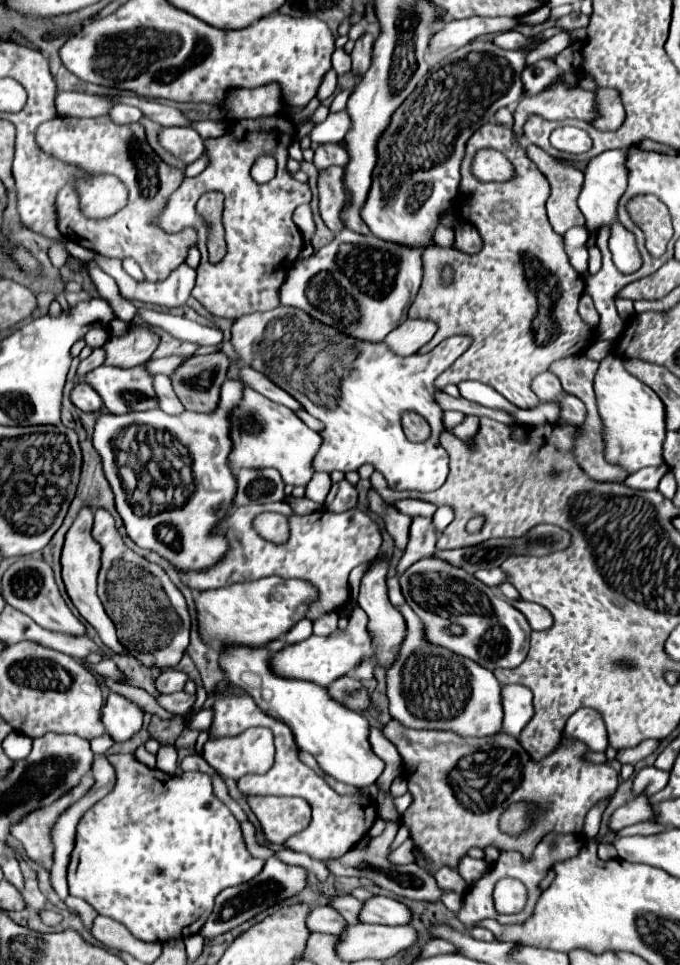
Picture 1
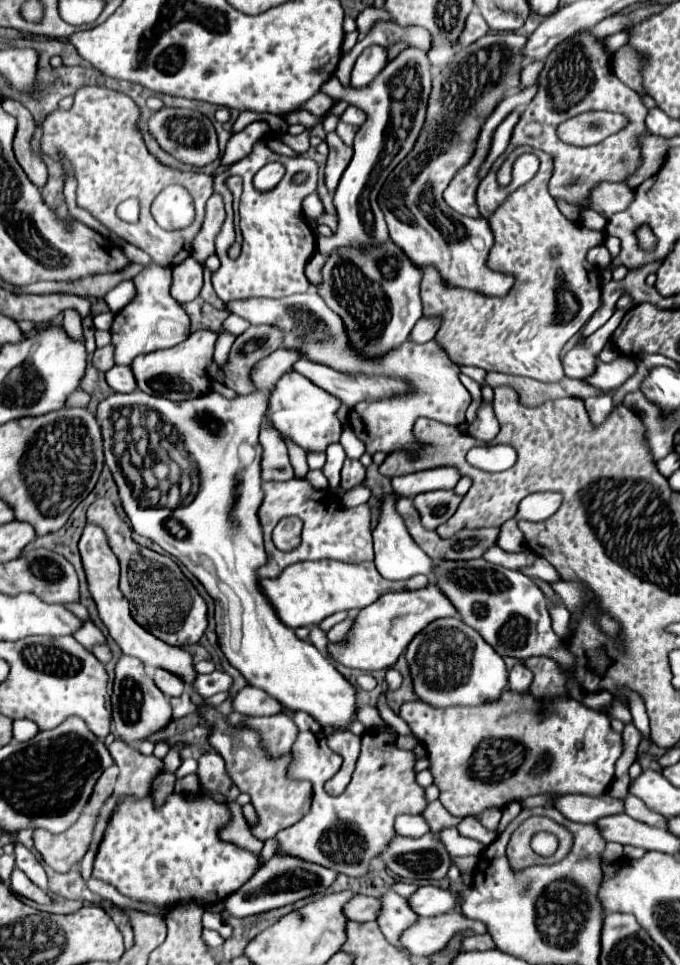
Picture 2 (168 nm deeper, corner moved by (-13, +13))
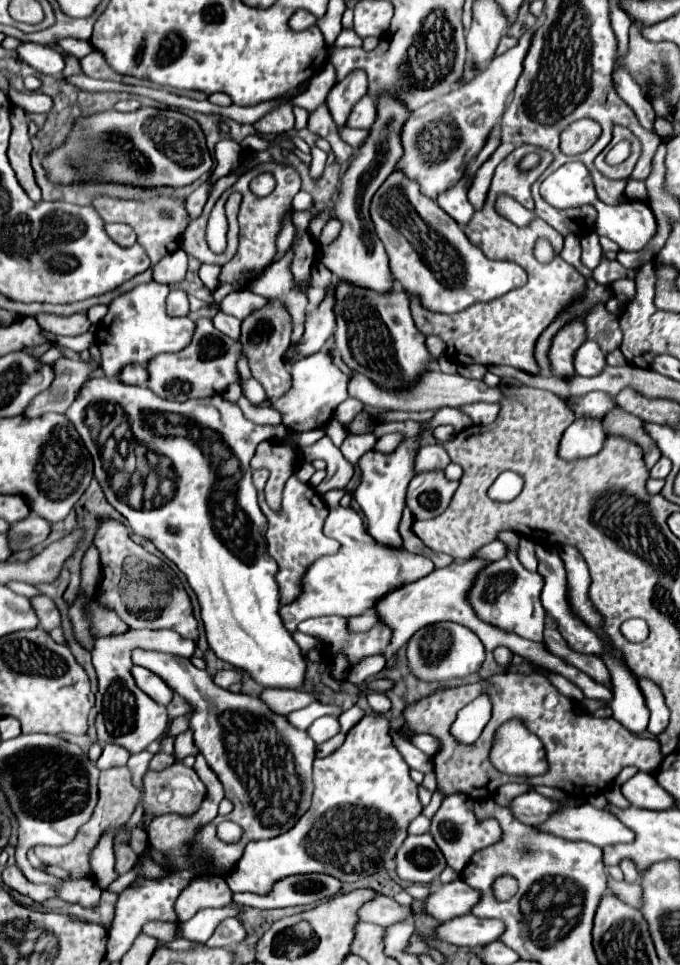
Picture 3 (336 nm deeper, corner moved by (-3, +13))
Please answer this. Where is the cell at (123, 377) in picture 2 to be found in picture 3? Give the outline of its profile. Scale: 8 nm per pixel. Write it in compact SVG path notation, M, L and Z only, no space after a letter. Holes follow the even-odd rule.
M136 362L134 364L128 364L120 372L120 380L122 382L128 382L128 384L134 384L134 386L144 386L146 380L148 380L148 370L146 370L146 366L136 364Z

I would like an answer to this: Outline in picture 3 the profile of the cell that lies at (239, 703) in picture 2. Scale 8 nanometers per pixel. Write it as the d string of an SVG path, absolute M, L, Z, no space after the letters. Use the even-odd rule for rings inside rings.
M264 690L260 694L260 698L264 698L264 702L268 702L268 706L272 710L276 710L278 714L290 714L298 708L308 706L310 702L316 700L316 692L304 692L304 690Z

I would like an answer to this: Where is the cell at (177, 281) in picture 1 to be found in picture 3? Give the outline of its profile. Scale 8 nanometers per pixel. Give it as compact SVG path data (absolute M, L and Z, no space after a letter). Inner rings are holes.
M170 290L168 294L168 314L170 316L188 316L190 304L188 296L182 290Z

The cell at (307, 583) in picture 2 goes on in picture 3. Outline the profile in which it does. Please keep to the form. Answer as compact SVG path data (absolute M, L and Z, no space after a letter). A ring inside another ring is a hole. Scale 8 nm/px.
M332 508L326 518L323 532L327 537L340 541L340 550L332 556L324 556L310 566L308 574L304 576L304 586L300 598L296 602L282 606L280 616L284 620L284 628L294 632L296 626L312 616L360 616L366 608L374 608L384 596L392 590L416 582L434 570L430 558L412 554L404 548L380 548L366 552L366 546L380 546L366 530L364 520L352 508Z

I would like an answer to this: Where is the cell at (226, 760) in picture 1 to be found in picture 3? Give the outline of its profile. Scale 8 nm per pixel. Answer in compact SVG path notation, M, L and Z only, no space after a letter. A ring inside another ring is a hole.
M314 702L302 710L296 710L292 714L288 714L288 722L292 722L296 728L300 730L306 730L316 718L320 716L334 716L338 718L344 710L340 706L334 706L334 704L320 704L320 702Z

